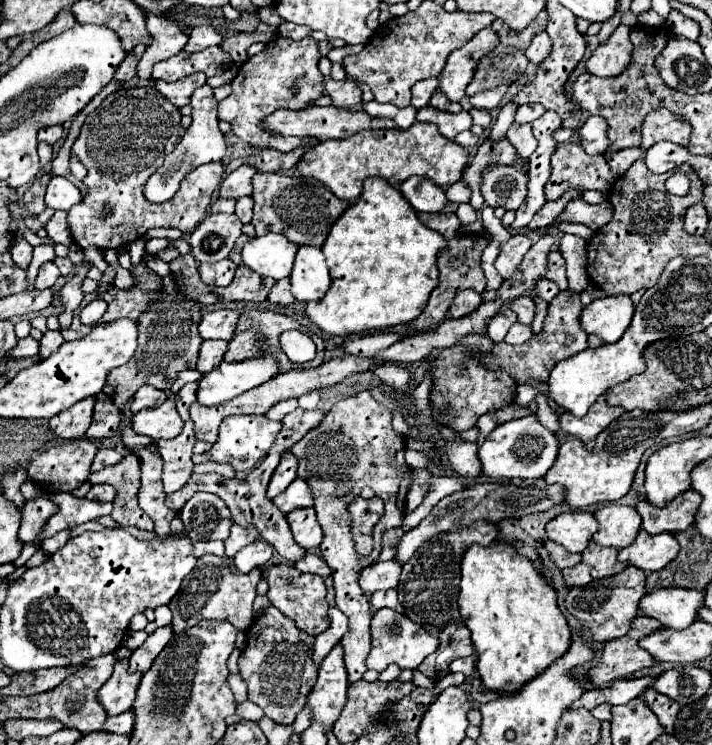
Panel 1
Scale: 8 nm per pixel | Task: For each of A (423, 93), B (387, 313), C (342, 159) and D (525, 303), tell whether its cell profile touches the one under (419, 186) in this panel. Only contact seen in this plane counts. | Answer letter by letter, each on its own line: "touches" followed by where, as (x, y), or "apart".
A: apart
B: touches (407, 200)
C: touches (423, 177)
D: apart

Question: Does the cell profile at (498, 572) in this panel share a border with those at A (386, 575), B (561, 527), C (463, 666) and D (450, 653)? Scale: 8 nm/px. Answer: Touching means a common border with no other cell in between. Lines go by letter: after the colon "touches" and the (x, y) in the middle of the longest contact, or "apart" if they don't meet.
A: apart
B: apart
C: touches (475, 663)
D: touches (459, 590)

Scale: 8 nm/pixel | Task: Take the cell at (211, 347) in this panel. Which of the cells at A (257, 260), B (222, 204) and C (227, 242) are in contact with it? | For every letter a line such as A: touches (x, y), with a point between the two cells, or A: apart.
A: apart
B: apart
C: apart

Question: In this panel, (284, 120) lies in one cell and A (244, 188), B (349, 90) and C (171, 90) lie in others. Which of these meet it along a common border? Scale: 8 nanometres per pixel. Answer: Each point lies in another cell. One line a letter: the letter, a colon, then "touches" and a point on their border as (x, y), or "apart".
A: apart
B: touches (339, 107)
C: apart

